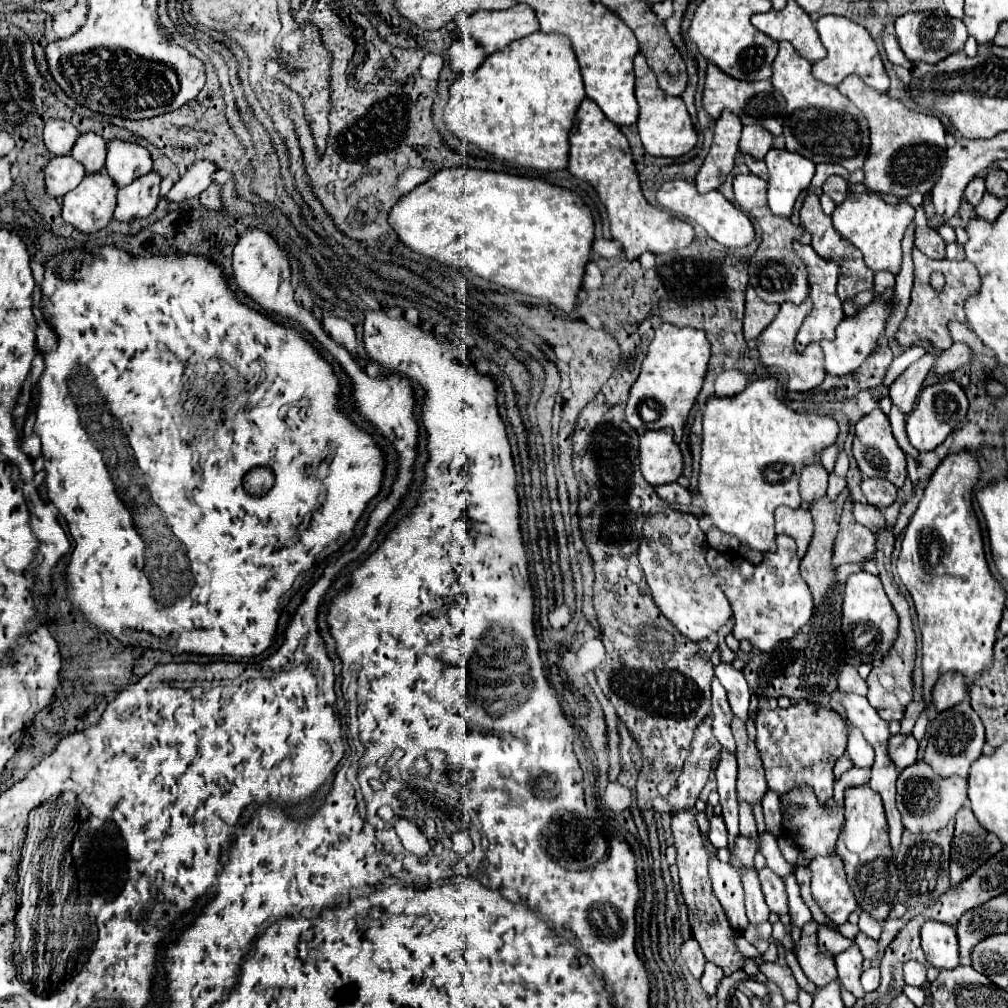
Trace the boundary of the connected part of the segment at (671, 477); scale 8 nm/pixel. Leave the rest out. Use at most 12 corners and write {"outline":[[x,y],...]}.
{"outline":[[671,429],[639,439],[643,479],[657,487],[683,471]]}

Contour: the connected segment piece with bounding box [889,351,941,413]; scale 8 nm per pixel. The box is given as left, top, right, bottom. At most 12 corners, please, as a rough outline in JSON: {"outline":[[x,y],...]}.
{"outline":[[925,353],[889,387],[889,397],[909,413],[933,363],[941,355]]}

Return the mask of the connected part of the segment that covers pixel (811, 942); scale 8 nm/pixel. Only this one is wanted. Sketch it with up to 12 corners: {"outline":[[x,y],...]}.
{"outline":[[817,923],[805,925],[795,955],[807,979],[837,979],[833,957],[819,955]]}

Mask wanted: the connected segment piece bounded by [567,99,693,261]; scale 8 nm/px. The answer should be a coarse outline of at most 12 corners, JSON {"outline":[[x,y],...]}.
{"outline":[[591,99],[569,173],[591,183],[625,259],[671,253],[693,227],[641,193],[625,135]]}

